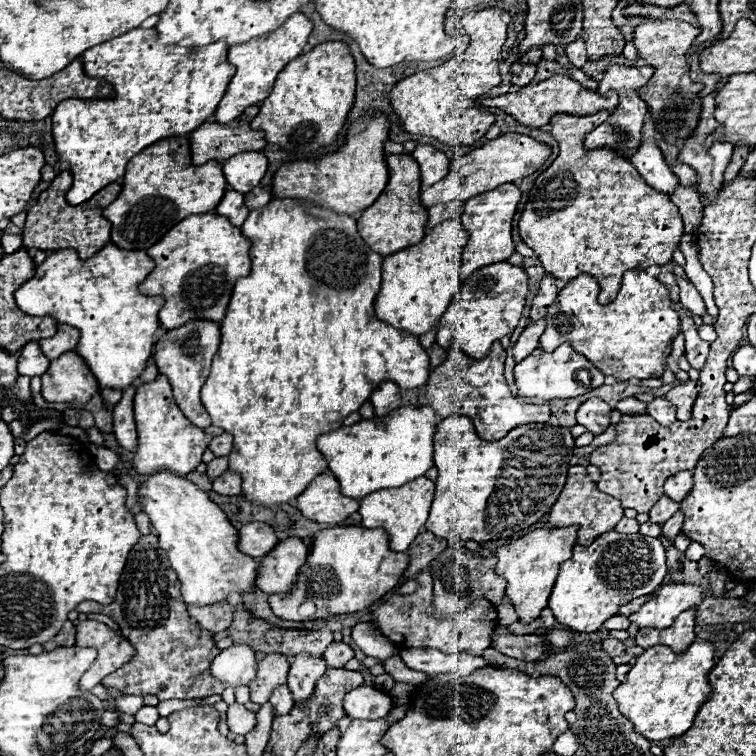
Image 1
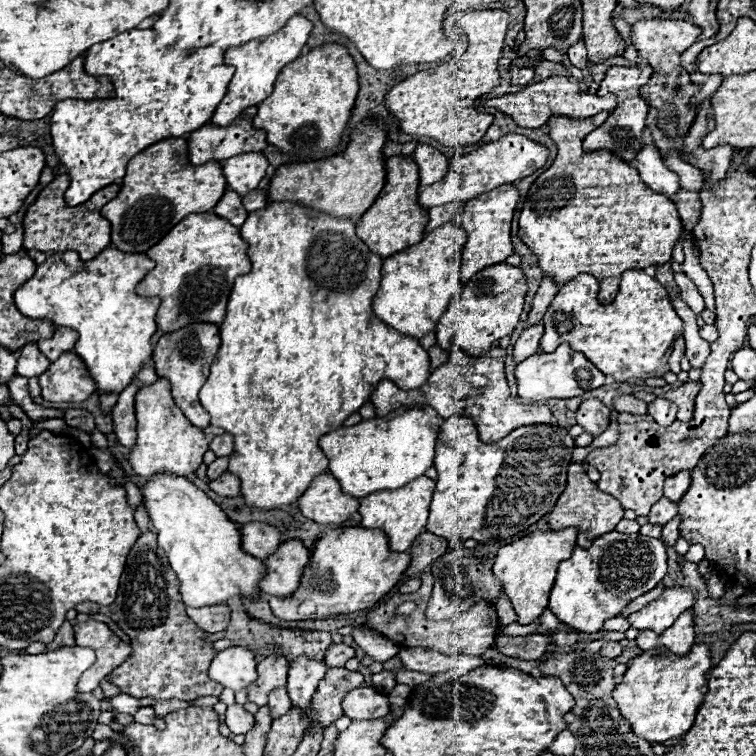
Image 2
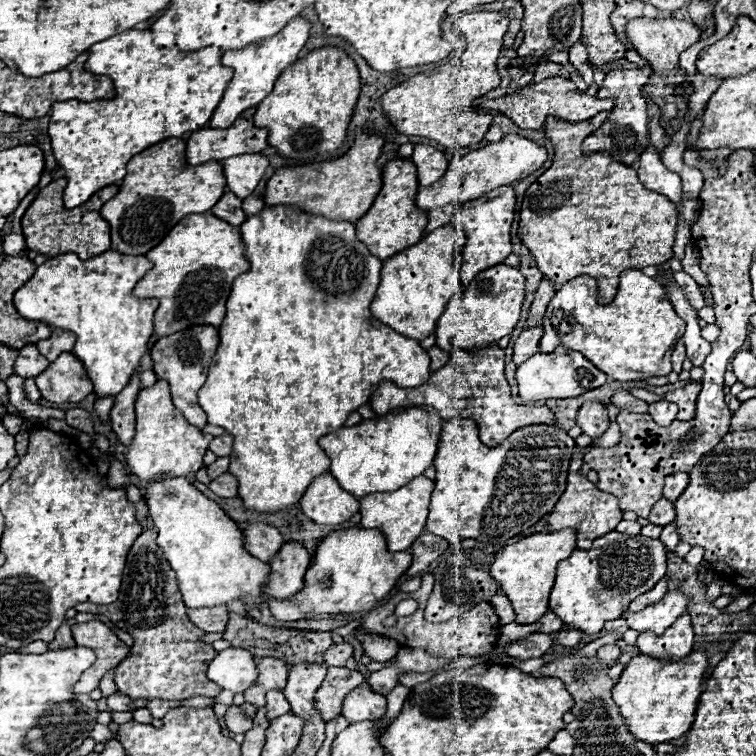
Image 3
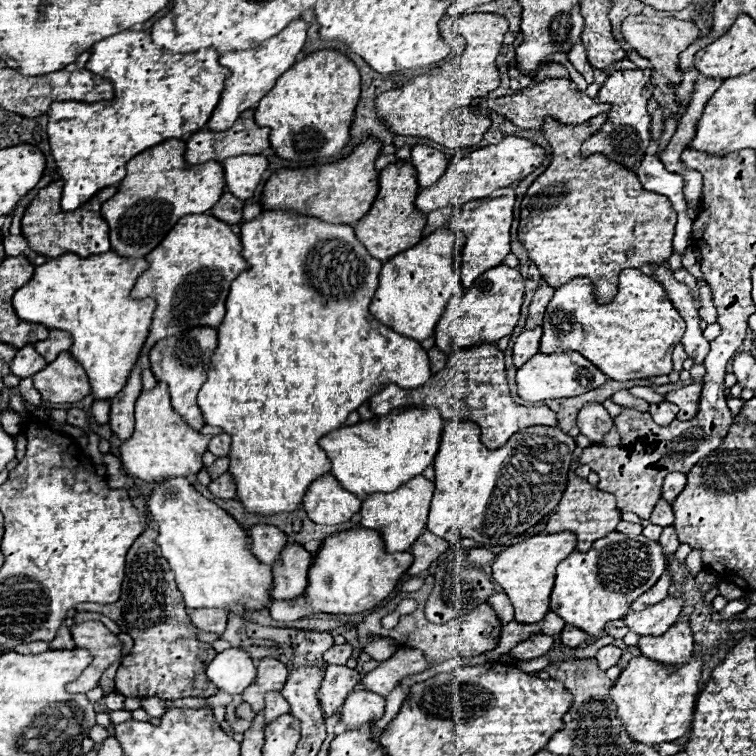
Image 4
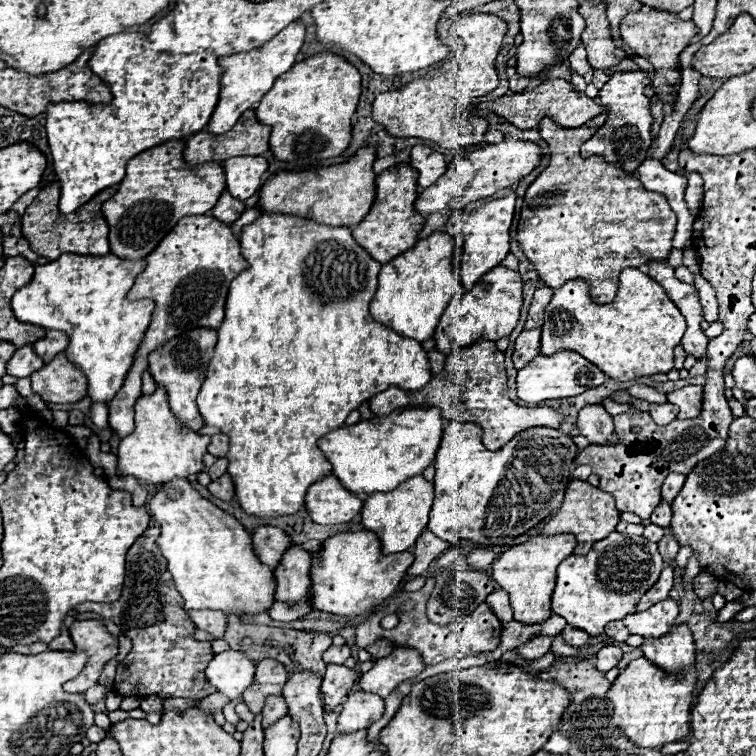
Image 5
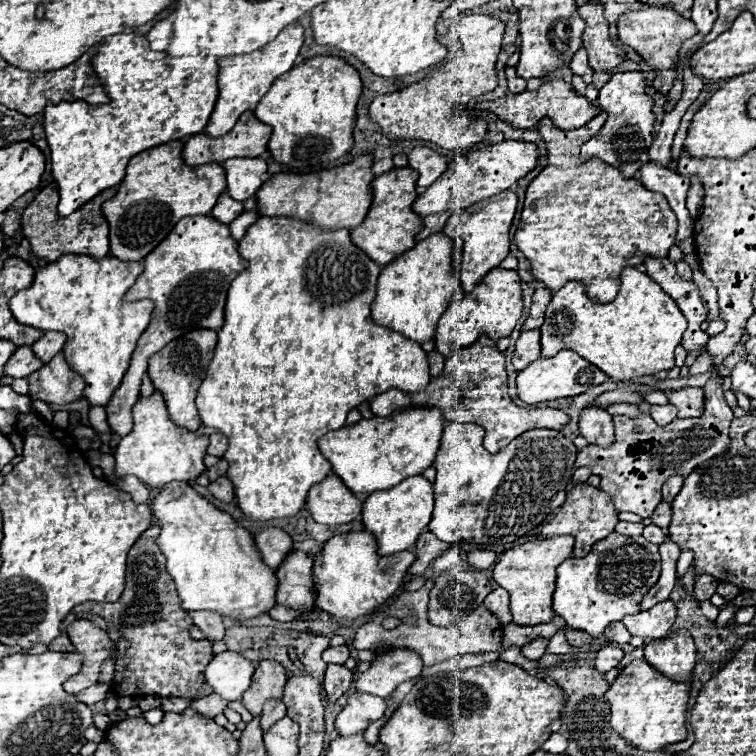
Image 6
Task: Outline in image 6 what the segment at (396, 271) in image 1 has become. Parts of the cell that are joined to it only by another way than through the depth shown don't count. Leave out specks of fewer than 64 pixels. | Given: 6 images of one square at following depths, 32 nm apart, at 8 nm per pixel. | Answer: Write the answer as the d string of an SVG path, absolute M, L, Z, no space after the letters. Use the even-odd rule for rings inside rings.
M442 232L434 234L422 242L416 242L414 248L382 266L378 276L378 292L370 308L372 320L418 344L424 344L434 338L436 324L458 290L462 290L462 286L452 274L452 242Z

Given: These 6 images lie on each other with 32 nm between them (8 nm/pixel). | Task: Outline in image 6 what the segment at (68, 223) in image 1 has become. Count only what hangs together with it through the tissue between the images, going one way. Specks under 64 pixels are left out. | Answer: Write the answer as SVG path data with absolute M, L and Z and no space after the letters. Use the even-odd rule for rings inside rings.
M50 184L48 188L42 188L40 194L32 200L32 204L22 214L22 234L30 242L32 252L38 258L44 258L46 262L54 262L64 254L86 254L92 258L104 258L110 254L108 246L108 222L102 216L102 204L110 200L116 194L116 188L104 190L102 194L94 196L86 206L80 206L70 216L58 216L56 204L58 204L58 186Z

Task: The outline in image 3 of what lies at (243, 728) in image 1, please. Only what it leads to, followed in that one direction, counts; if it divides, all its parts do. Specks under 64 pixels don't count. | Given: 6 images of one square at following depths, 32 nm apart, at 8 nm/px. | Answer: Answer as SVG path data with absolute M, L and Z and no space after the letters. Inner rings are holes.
M230 706L226 712L226 726L232 734L246 734L252 728L252 718L248 718L240 706Z

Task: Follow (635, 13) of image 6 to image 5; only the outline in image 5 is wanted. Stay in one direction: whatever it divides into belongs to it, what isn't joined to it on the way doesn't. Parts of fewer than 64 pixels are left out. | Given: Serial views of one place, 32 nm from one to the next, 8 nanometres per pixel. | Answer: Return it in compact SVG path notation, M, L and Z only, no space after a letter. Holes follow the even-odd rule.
M652 10L650 14L644 12L632 12L628 16L622 18L620 22L620 34L622 40L634 48L634 52L642 58L646 58L652 66L654 66L654 78L650 82L650 88L654 90L654 94L666 104L670 106L668 112L674 110L674 84L680 82L682 74L678 68L678 54L690 44L690 40L698 34L698 28L694 26L692 20L680 20L676 18L672 12L664 12L664 10Z

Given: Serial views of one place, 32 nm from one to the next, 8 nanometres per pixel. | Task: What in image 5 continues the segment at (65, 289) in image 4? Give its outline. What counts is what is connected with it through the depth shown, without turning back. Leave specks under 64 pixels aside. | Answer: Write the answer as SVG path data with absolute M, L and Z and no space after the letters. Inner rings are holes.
M110 252L106 256L62 254L44 266L36 266L30 284L12 296L12 310L20 322L62 330L70 336L66 356L86 374L92 402L110 402L122 388L150 326L154 302L126 298L144 268L146 262L122 262L122 258L114 258Z

